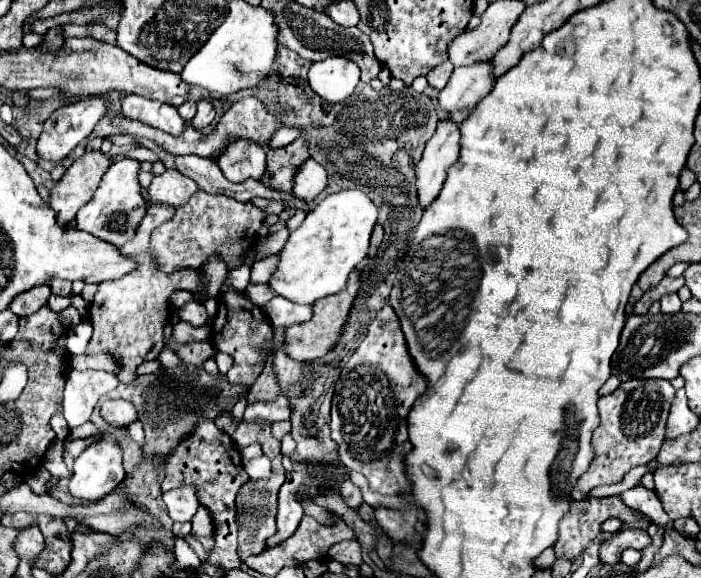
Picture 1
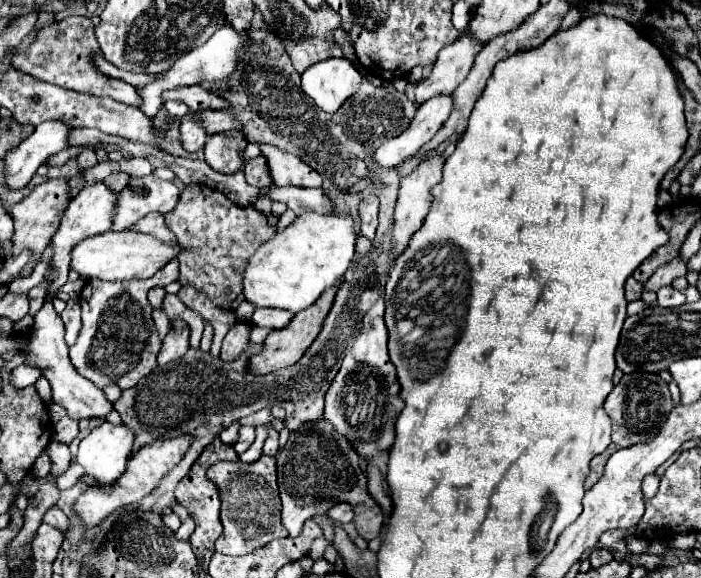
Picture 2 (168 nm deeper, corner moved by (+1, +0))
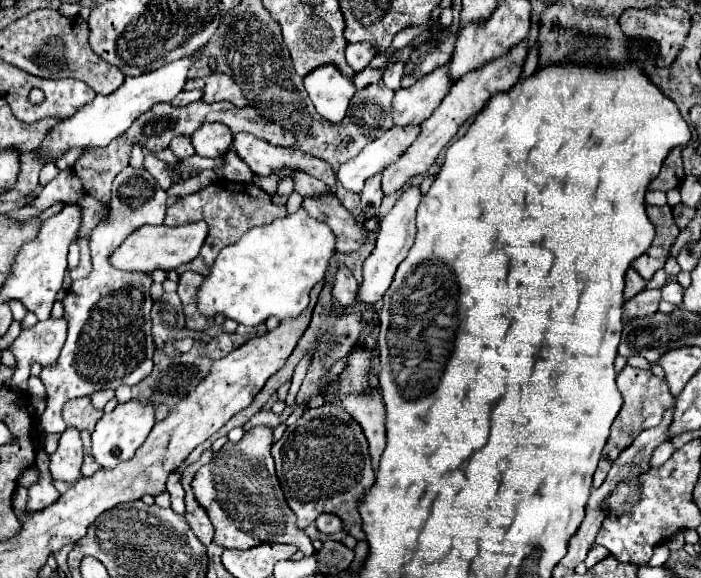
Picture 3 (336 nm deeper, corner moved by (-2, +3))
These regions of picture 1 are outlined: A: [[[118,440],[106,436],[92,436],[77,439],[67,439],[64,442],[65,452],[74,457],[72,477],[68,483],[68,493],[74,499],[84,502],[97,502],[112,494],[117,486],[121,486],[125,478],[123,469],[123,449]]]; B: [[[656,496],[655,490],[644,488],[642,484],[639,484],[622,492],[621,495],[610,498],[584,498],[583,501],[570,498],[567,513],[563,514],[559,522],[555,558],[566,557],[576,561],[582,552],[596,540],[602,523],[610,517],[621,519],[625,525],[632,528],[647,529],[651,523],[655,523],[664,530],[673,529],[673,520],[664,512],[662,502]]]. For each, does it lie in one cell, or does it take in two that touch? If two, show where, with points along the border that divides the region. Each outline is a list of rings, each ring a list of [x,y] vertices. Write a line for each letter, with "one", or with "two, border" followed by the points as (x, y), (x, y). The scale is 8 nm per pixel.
A: two, border (96, 436), (94, 442), (75, 458)
B: two, border (617, 497), (634, 509), (651, 522)

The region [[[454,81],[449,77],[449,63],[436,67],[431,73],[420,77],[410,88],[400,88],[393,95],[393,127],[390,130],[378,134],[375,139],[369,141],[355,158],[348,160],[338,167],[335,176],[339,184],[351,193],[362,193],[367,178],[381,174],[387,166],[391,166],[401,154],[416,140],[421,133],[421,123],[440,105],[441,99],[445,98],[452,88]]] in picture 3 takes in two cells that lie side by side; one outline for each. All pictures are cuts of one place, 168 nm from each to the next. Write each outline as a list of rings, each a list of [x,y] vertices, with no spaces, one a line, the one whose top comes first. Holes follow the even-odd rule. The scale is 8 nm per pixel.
[[[449,63],[436,67],[431,73],[420,77],[410,88],[400,88],[393,95],[393,125],[415,125],[423,123],[440,105],[452,88]]]
[[[421,123],[395,126],[369,141],[355,158],[338,167],[335,176],[339,184],[351,193],[362,193],[367,178],[381,174],[391,166],[421,133]]]

